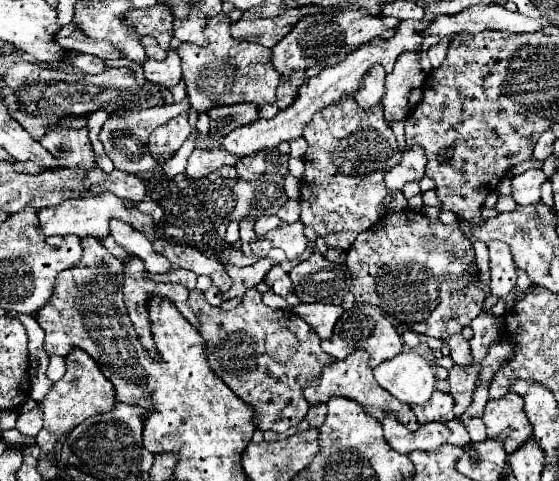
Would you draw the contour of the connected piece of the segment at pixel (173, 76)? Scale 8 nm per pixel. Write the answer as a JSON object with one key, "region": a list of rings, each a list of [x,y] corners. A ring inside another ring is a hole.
{"region":[[[174,49],[168,51],[168,57],[164,61],[156,61],[156,59],[146,59],[146,63],[142,65],[144,69],[144,77],[160,83],[164,87],[174,87],[180,79],[182,79],[182,69],[180,69],[180,57]]]}

